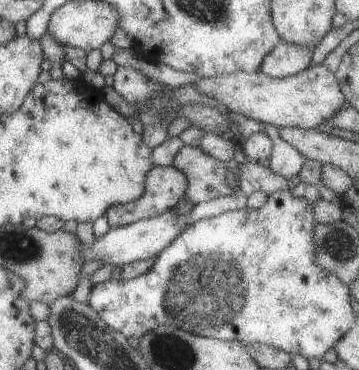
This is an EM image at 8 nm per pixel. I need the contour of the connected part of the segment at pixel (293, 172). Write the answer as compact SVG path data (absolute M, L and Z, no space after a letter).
M264 124L264 133L272 140L273 148L269 157L269 168L281 176L290 179L297 176L307 159L292 144L279 136L279 129L271 124Z

